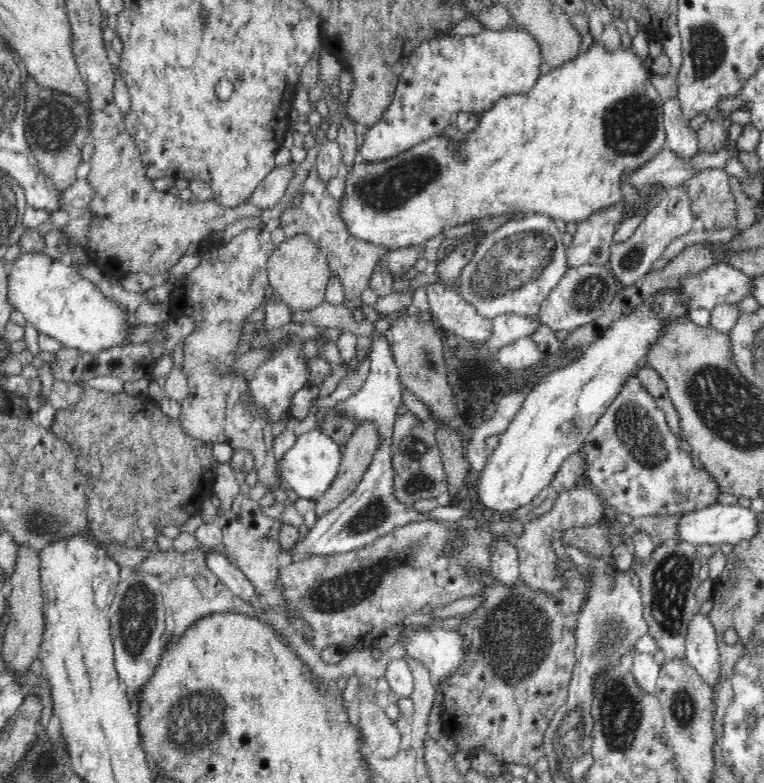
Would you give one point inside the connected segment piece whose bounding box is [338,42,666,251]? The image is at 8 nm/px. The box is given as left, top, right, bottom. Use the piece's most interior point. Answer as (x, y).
(563, 149)

